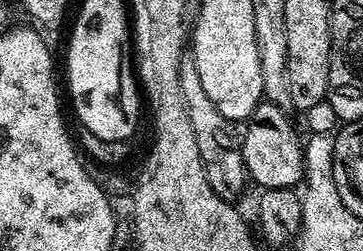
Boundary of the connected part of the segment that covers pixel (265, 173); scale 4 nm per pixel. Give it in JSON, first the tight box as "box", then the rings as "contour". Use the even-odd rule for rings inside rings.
{"box":[241,101,304,190],"contour":[[[269,101],[260,102],[251,113],[249,121],[241,134],[243,160],[247,165],[247,177],[263,190],[283,188],[289,190],[298,187],[304,181],[303,152],[304,139],[299,139],[295,126],[291,123],[292,115]],[[299,182],[299,183],[298,183]]]}

